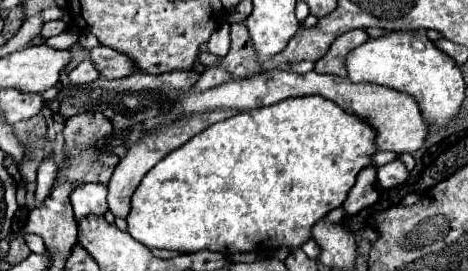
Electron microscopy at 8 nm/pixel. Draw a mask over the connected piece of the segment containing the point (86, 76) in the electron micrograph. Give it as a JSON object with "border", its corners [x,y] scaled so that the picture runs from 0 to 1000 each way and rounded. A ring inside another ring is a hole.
{"border":[[[190,218],[173,225],[173,232],[147,269],[147,299],[160,306],[160,314],[194,306],[194,299],[203,299],[203,292],[212,292],[212,262],[203,255],[203,240],[199,240]]]}

